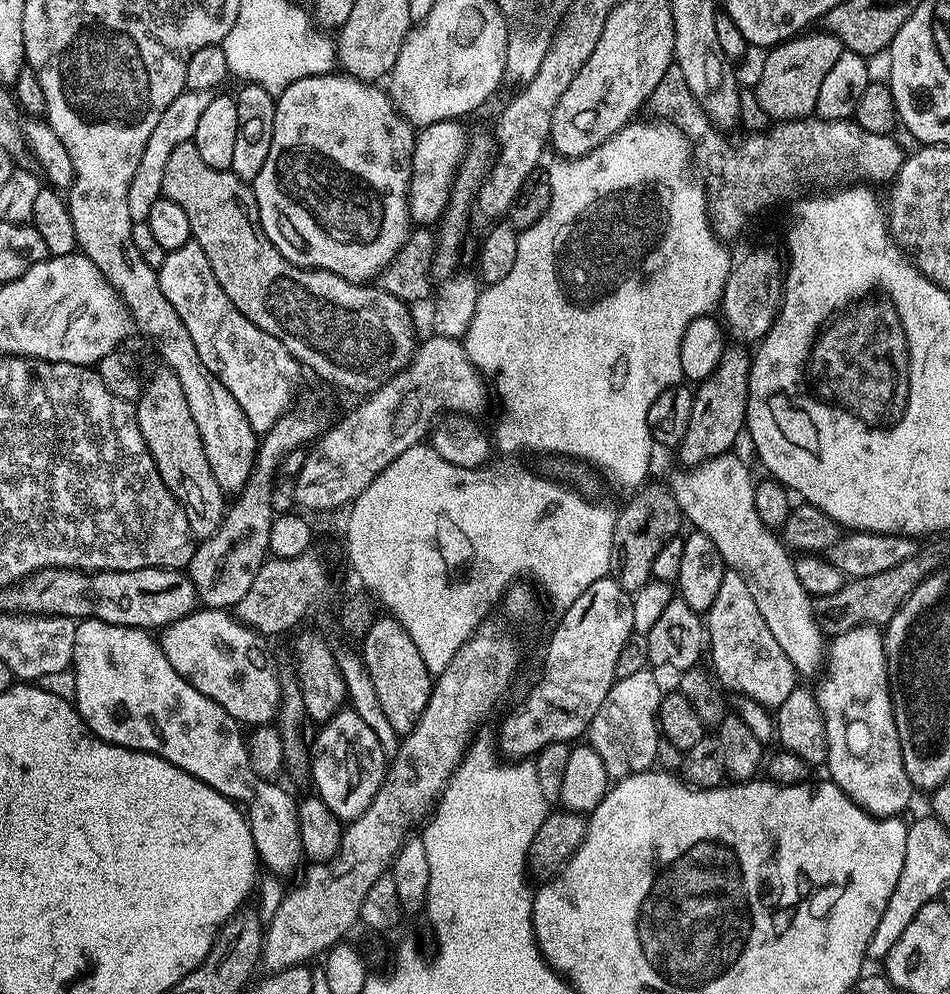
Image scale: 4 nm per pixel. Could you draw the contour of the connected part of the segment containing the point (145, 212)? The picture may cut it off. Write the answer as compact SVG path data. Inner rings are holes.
M182 91L170 106L158 118L158 126L154 126L150 138L146 138L146 150L142 150L142 158L138 162L138 170L134 170L134 178L130 178L130 190L126 194L126 206L130 206L130 218L134 222L147 221L150 214L150 206L162 199L163 175L166 169L166 162L170 159L178 146L192 141L194 130L198 130L198 122L202 119L202 113L206 106L210 106L212 92L190 92Z

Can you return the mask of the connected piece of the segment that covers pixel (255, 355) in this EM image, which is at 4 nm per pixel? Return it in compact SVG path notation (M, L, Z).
M193 239L187 240L178 250L167 253L158 269L160 277L160 289L166 294L166 302L174 306L178 318L182 318L182 326L190 332L190 339L194 342L194 350L198 350L198 358L202 358L202 366L219 380L220 385L234 396L234 402L242 408L242 414L246 416L252 429L258 434L269 432L285 412L292 407L298 393L301 391L300 372L302 365L266 330L254 326L240 311L226 298L222 286L218 286L218 278L214 278L214 272L210 268L206 254L202 246L196 244Z

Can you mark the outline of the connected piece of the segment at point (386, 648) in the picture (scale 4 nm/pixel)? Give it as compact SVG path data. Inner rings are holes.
M384 614L384 617L381 615L373 621L365 634L362 655L370 690L378 694L387 721L399 737L407 736L420 720L422 710L426 710L434 683L433 675L422 662L422 654L418 654L418 646L414 646L414 638L406 634L406 630L391 614Z

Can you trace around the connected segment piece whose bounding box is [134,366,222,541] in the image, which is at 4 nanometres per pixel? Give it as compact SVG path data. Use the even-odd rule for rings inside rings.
M157 368L148 381L143 381L139 399L134 404L138 430L154 458L154 466L162 482L186 514L189 533L197 541L206 540L220 531L222 490L210 470L210 462L206 462L206 450L202 446L198 426L194 426L194 418L186 406L186 394L182 394L178 378L168 368Z

